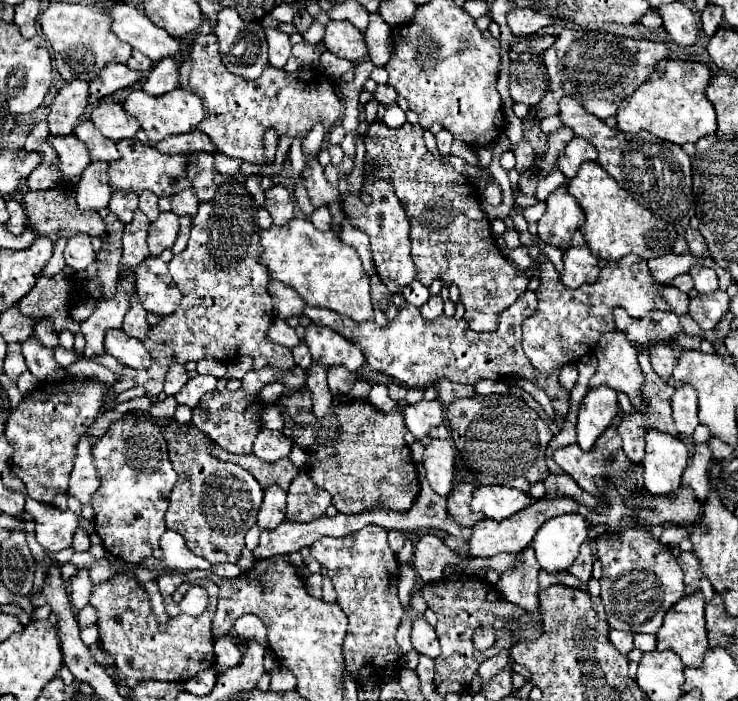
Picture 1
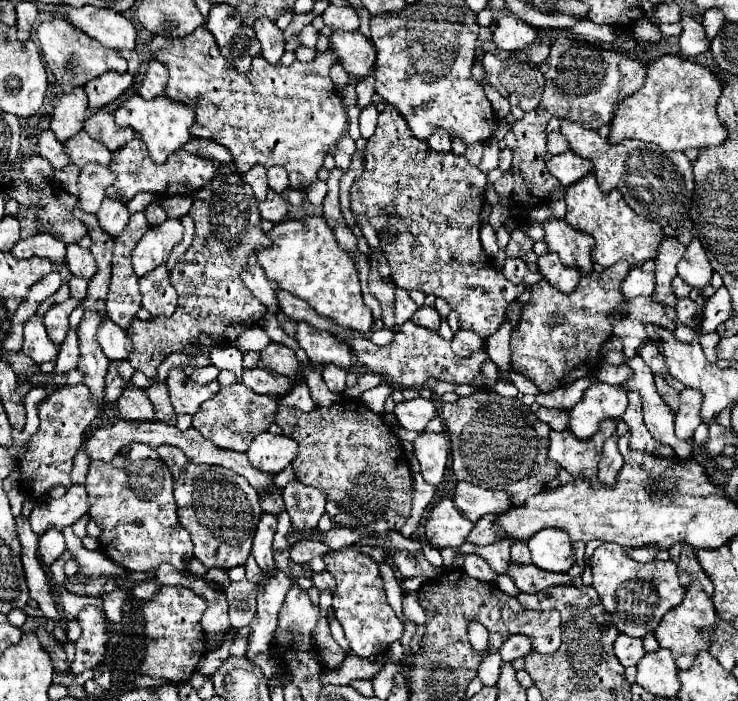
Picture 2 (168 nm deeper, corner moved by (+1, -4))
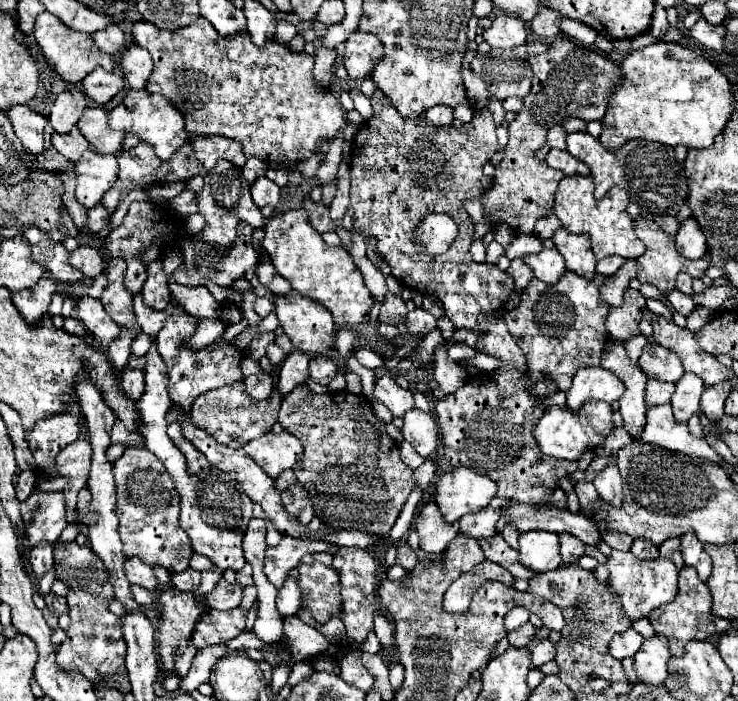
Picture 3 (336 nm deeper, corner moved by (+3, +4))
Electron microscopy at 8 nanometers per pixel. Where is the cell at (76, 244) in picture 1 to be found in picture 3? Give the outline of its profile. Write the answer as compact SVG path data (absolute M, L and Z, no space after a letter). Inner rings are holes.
M89 245L77 247L69 255L69 263L89 279L95 279L97 275L101 275L105 271L105 255L99 249L89 247Z

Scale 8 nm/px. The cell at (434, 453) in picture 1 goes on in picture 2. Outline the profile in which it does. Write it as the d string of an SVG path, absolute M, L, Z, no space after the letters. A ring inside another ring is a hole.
M421 433L415 443L415 457L421 463L421 475L423 479L437 487L443 481L445 467L447 467L447 455L449 455L449 443L445 433Z

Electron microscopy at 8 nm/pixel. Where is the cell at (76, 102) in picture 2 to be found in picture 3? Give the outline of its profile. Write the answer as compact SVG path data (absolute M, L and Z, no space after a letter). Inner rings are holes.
M69 87L67 91L57 95L49 115L49 123L57 133L69 133L81 119L85 107L87 107L87 101L83 91L77 87Z

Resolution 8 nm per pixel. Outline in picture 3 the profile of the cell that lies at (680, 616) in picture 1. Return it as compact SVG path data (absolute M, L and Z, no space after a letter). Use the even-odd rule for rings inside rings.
M693 567L679 569L679 593L677 593L677 597L671 603L653 609L653 613L649 613L649 621L657 633L661 633L669 639L669 651L675 657L681 657L685 653L687 641L709 639L717 633L717 629L713 625L713 615L711 615L711 593L707 589L707 585L701 583L701 579L697 577L697 571Z

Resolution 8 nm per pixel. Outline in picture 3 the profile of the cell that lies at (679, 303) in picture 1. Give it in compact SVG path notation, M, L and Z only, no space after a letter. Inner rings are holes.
M637 217L635 221L635 233L637 237L645 243L647 251L637 257L637 279L641 283L651 283L655 285L659 291L663 291L665 295L671 293L675 289L675 279L677 279L677 273L686 272L689 273L692 278L700 278L705 274L705 271L709 268L709 255L701 257L699 261L689 261L685 257L681 257L675 249L675 241L669 233L661 231L653 219L647 219L647 217Z

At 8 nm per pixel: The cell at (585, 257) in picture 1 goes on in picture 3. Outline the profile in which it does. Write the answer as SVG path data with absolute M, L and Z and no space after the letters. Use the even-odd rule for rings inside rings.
M543 249L539 255L525 255L523 263L529 265L535 277L545 281L547 285L555 285L557 279L567 271L563 257L557 249Z

